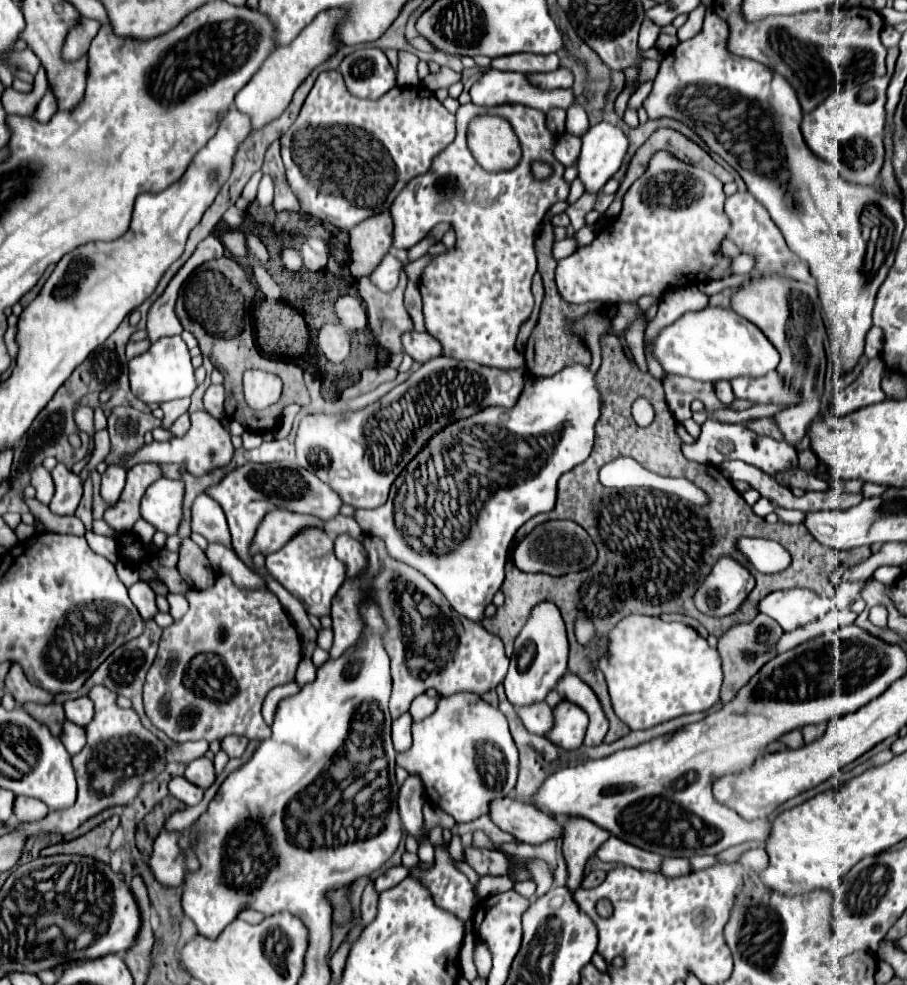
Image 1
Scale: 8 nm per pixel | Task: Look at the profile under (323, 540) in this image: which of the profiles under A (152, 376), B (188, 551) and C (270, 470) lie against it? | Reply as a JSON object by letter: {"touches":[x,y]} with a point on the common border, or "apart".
{"A":"apart","B":"apart","C":{"touches":[271,575]}}

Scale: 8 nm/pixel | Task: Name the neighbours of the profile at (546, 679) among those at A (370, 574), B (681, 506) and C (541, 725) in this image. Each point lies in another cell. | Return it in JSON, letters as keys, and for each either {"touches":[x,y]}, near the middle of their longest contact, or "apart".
{"A":{"touches":[507,671]},"B":{"touches":[563,622]},"C":{"touches":[531,705]}}

